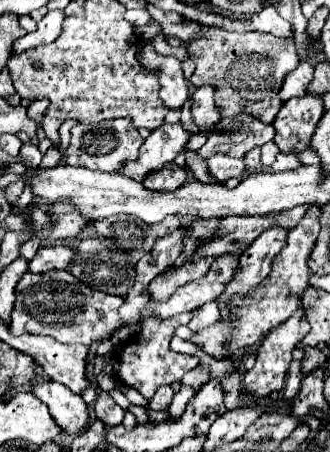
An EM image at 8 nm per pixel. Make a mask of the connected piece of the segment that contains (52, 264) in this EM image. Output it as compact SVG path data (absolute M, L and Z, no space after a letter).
M55 245L55 247L41 247L33 261L29 263L31 273L45 273L51 269L67 269L71 259L73 259L73 249L65 245Z

